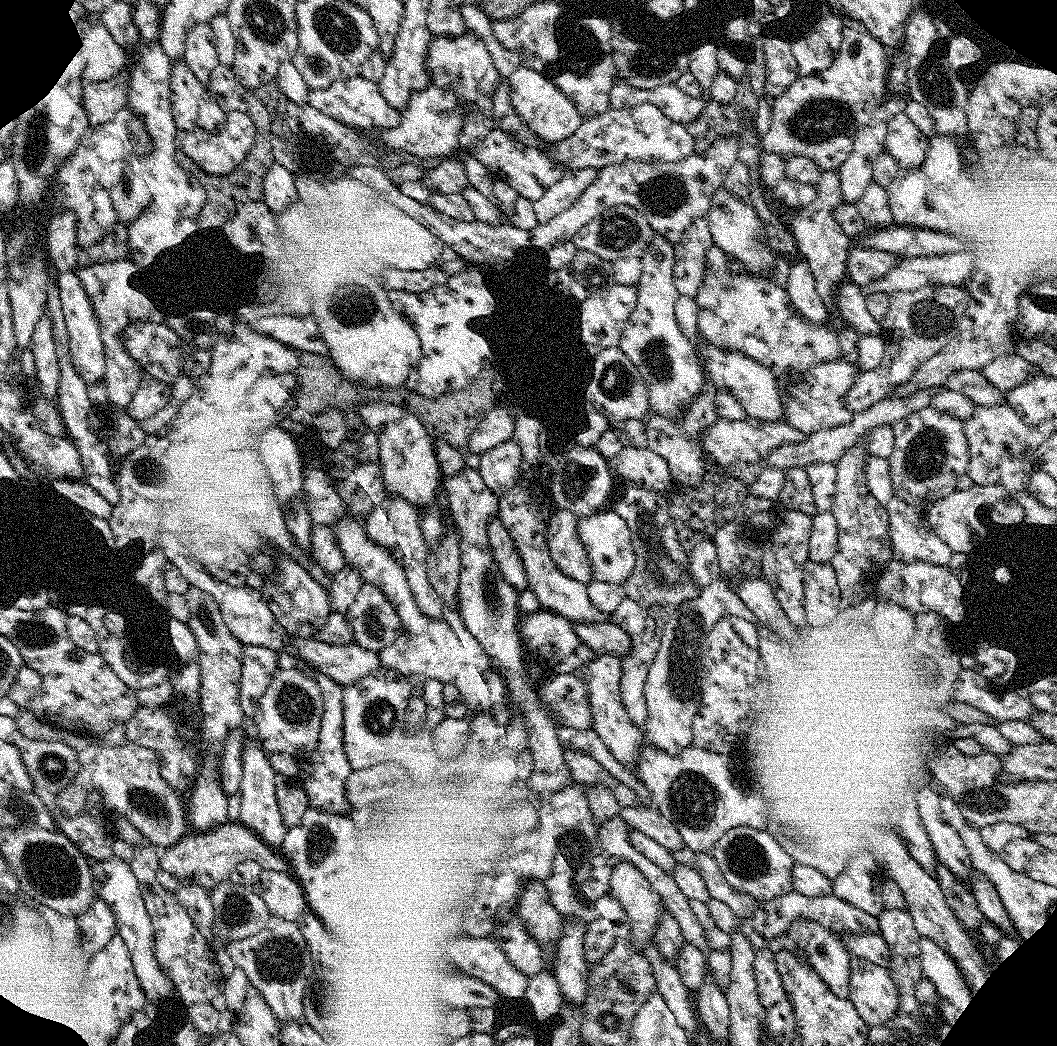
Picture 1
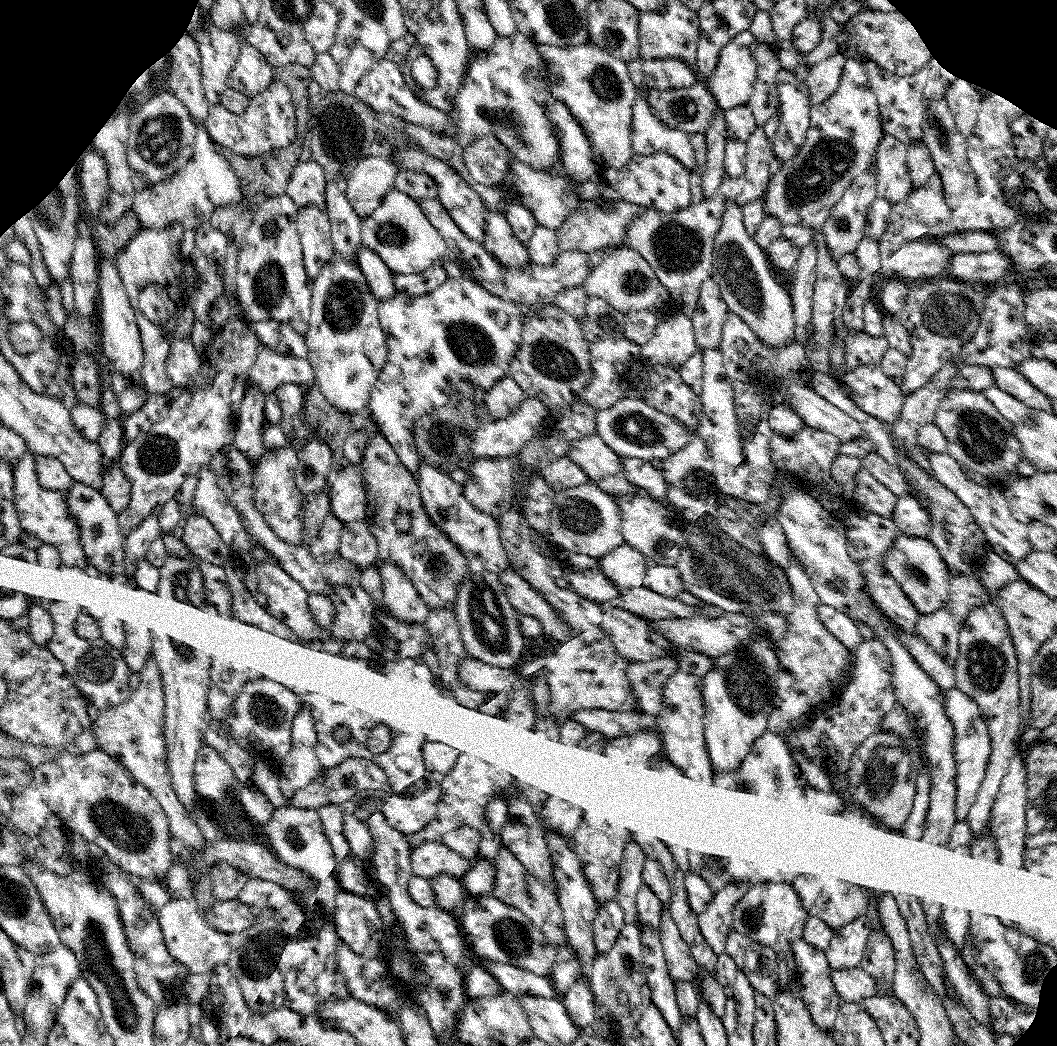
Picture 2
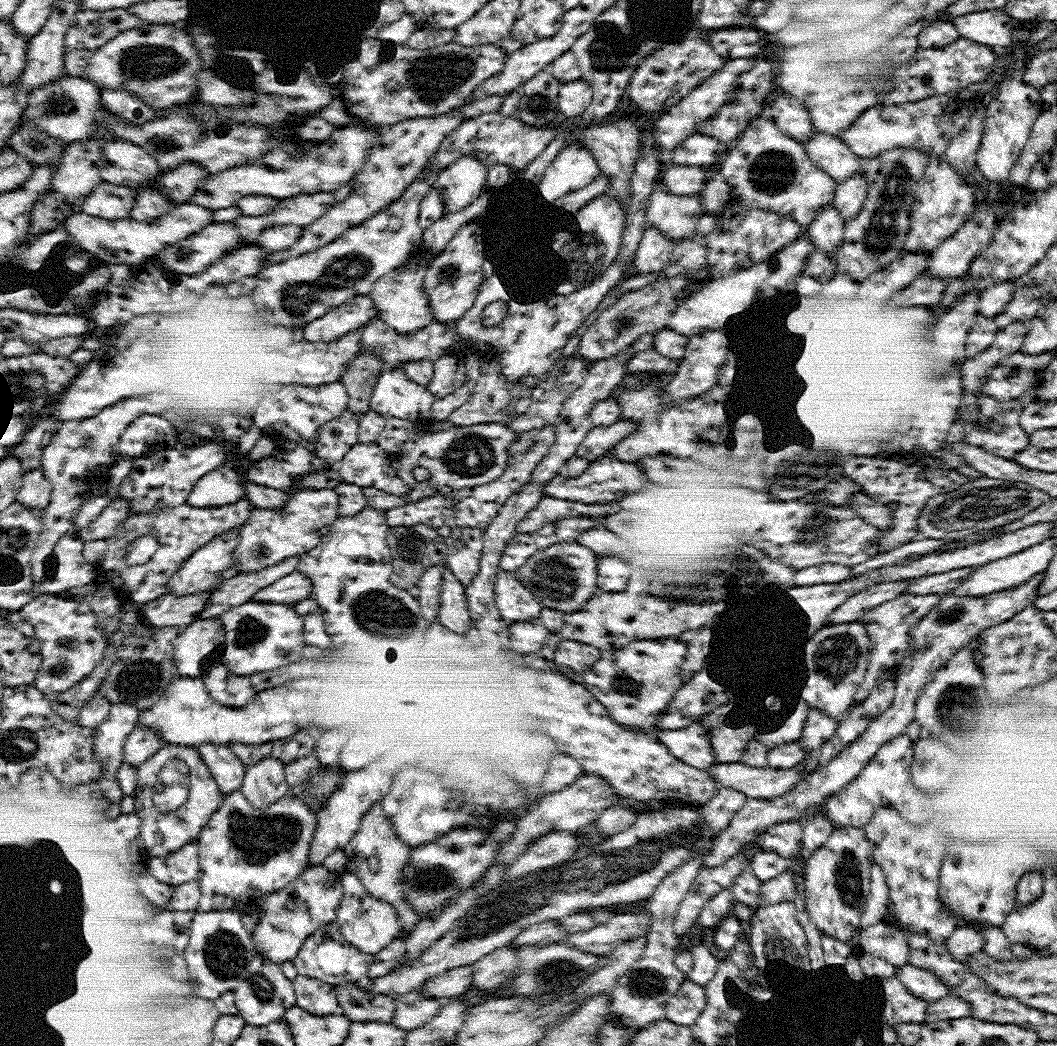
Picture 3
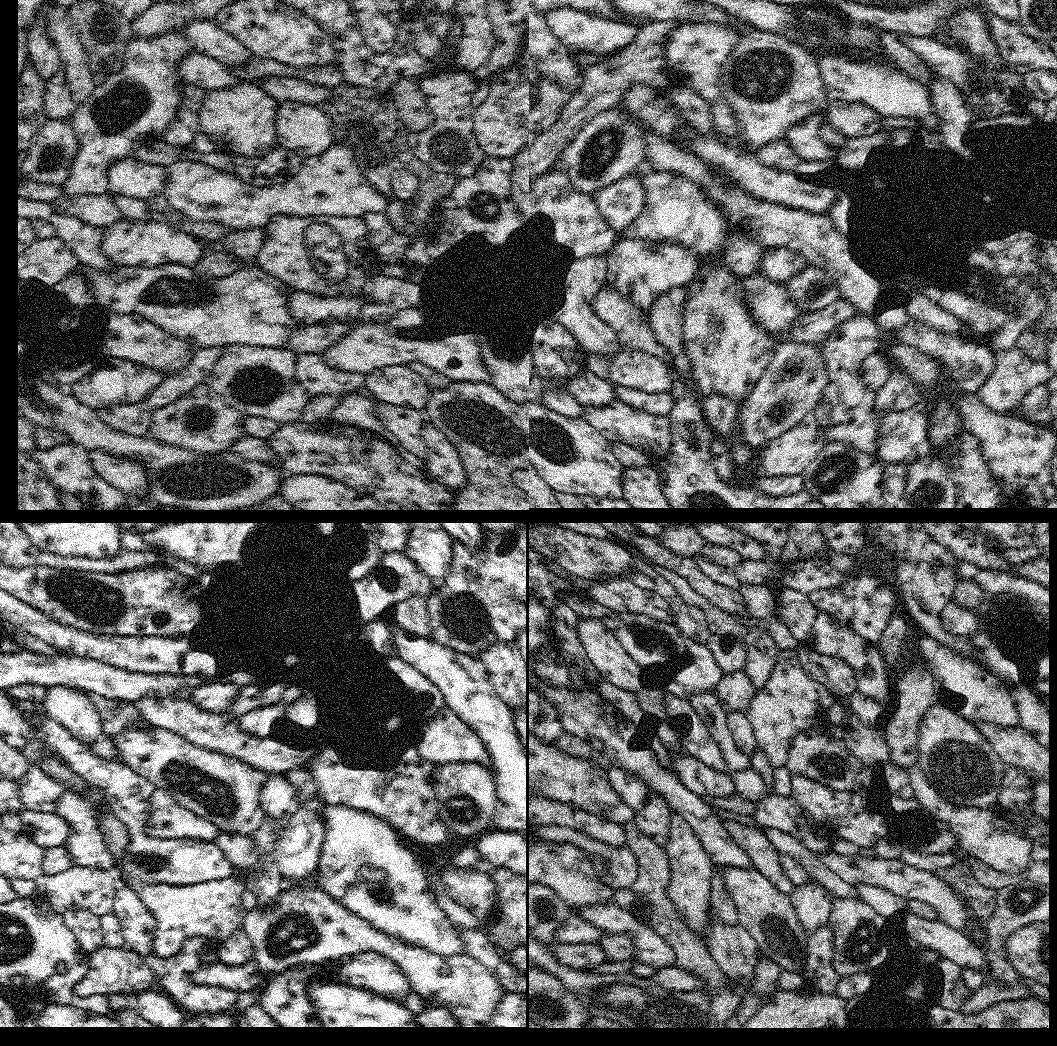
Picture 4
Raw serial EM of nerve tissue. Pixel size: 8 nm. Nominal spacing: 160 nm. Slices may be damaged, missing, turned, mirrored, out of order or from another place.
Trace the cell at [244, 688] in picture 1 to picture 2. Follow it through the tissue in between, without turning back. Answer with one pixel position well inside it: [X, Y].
[229, 668]

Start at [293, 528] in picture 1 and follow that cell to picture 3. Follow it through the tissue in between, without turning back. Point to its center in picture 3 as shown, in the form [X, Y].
[165, 480]

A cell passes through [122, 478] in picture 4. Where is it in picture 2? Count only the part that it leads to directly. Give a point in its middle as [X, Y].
[676, 31]

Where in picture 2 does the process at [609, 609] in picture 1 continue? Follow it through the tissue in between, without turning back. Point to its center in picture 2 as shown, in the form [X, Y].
[663, 579]

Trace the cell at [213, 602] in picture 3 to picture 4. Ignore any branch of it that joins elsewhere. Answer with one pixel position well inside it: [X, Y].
[205, 36]

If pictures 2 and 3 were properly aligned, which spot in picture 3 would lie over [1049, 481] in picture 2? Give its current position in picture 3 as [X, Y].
[897, 881]

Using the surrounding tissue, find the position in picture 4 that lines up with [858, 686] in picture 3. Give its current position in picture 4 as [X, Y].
[737, 105]

